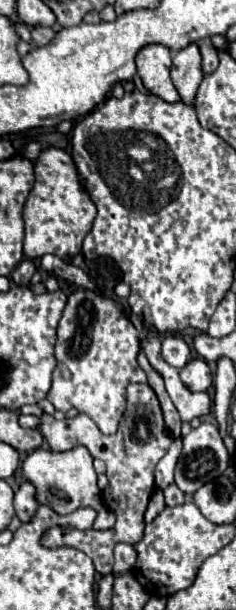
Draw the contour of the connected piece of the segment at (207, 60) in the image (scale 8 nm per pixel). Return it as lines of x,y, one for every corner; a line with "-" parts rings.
202,42
200,44
200,52
202,52
202,70
206,74
212,74
218,68
218,54
216,54
216,50
208,42

